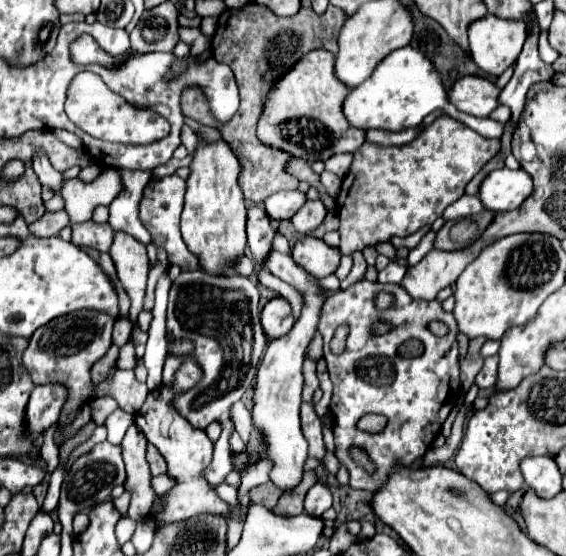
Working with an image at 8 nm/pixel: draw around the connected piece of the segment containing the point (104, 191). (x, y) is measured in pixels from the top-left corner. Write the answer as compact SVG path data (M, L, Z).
M106 169L92 183L82 183L80 179L66 181L62 197L66 199L70 225L90 221L94 209L98 205L110 205L120 189L122 183L120 183L120 173L116 169Z

